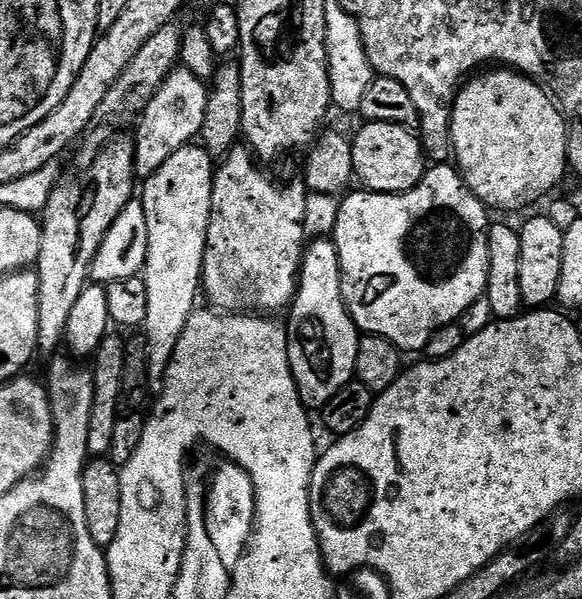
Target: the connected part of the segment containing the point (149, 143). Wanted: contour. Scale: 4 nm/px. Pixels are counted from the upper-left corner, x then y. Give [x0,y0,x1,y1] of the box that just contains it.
[132,65,208,180]

